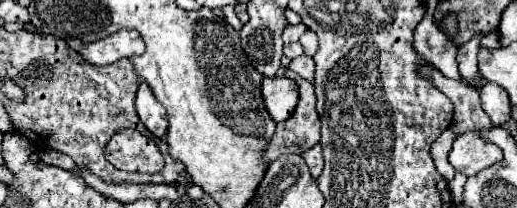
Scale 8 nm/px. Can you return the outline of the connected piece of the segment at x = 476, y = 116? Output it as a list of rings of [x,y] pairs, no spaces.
[[[421,65],[417,67],[417,73],[425,79],[429,79],[437,89],[441,89],[455,105],[455,125],[457,125],[457,135],[471,131],[471,129],[487,129],[491,127],[489,115],[481,109],[479,101],[479,87],[467,85],[463,81],[449,79],[441,75],[433,65]]]

